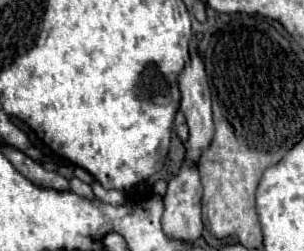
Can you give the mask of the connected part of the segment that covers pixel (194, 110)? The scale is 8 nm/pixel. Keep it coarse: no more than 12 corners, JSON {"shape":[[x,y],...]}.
{"shape":[[198,52],[180,72],[180,110],[198,160],[214,134],[210,88]]}

